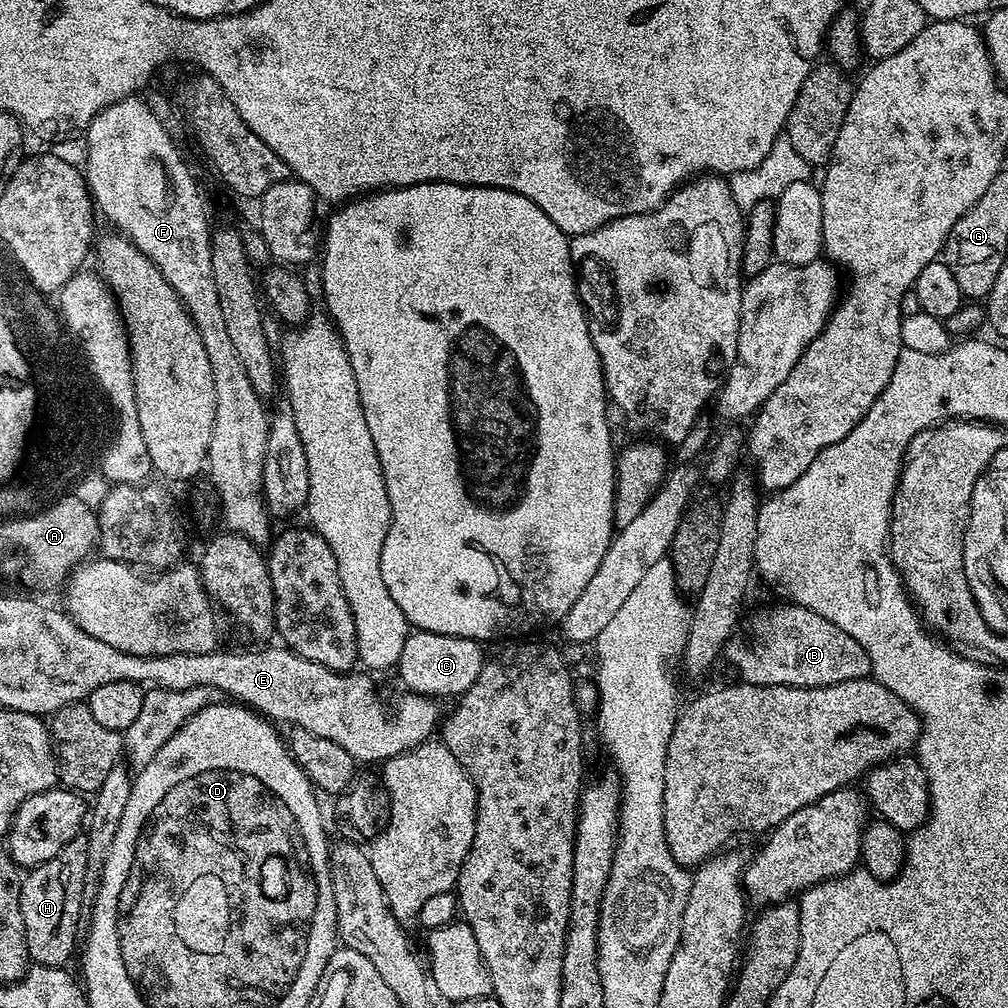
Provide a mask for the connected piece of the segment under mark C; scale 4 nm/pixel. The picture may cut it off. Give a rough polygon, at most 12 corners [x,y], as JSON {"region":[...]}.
{"region":[[409,631],[400,680],[459,698],[482,670],[470,638]]}

